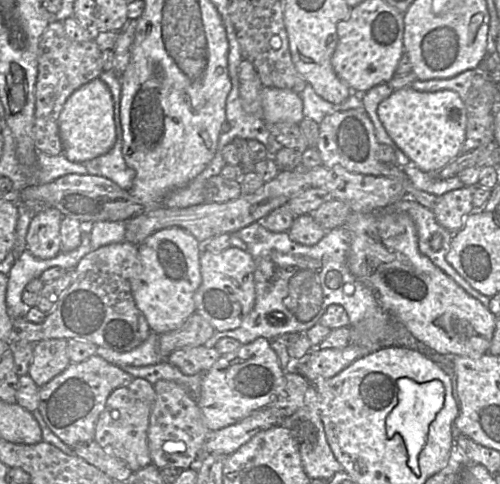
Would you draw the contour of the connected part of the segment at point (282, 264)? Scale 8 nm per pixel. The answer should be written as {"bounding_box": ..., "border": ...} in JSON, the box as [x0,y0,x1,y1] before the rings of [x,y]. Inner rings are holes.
{"bounding_box":[204,222,378,347],"border":[[[260,222],[252,223],[230,235],[247,245],[248,253],[255,262],[255,304],[238,328],[216,331],[204,346],[214,347],[220,339],[226,337],[245,345],[260,337],[273,340],[285,333],[304,334],[319,323],[330,305],[342,306],[348,314],[350,324],[356,324],[369,310],[375,310],[378,306],[373,292],[348,269],[351,236],[345,227],[327,231],[313,246],[292,241],[288,232],[271,232]],[[332,270],[341,274],[341,285],[336,289],[330,289],[325,284],[325,276]]]}

